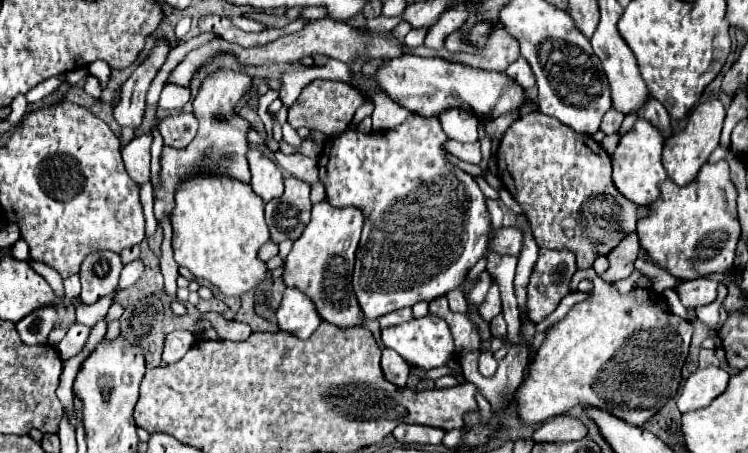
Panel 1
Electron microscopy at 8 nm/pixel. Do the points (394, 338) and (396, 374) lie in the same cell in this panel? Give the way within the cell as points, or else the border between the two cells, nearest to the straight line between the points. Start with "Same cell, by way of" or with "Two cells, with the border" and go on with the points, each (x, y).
Two cells, with the border (385, 347), (393, 349), (395, 350), (395, 352), (398, 352), (403, 357), (403, 360), (406, 360), (408, 362), (408, 365)

